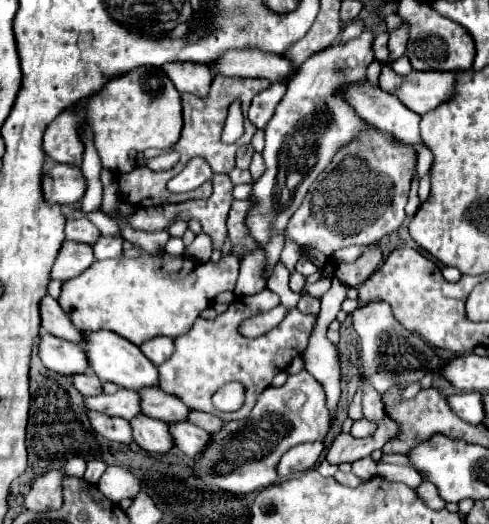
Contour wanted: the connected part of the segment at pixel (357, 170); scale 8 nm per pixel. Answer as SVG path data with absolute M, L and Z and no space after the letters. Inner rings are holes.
M372 131L372 133L360 135L350 145L342 147L334 155L334 167L326 167L324 173L316 179L316 183L312 183L308 195L304 197L304 203L288 221L288 237L298 247L302 249L312 247L326 257L332 257L334 251L348 245L370 245L380 241L382 237L396 231L406 219L404 207L408 201L410 177L412 177L414 165L416 165L414 149L410 145L392 143L390 133Z

